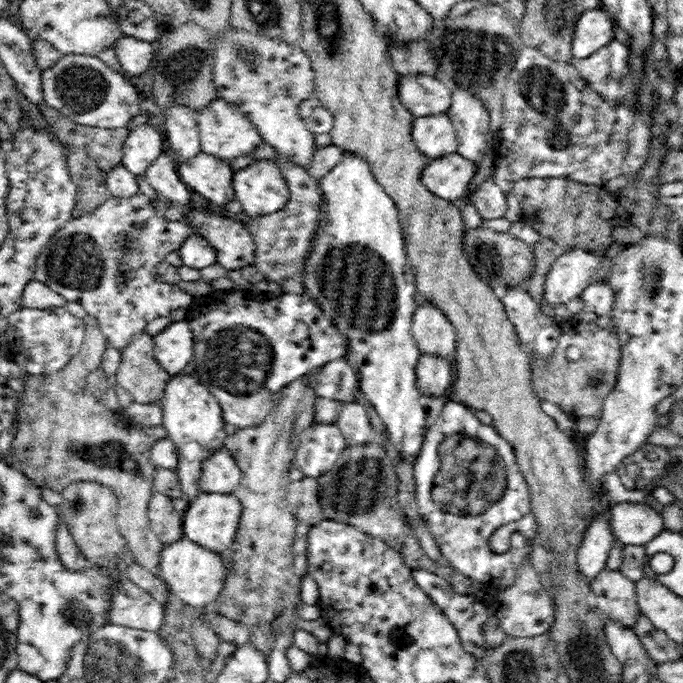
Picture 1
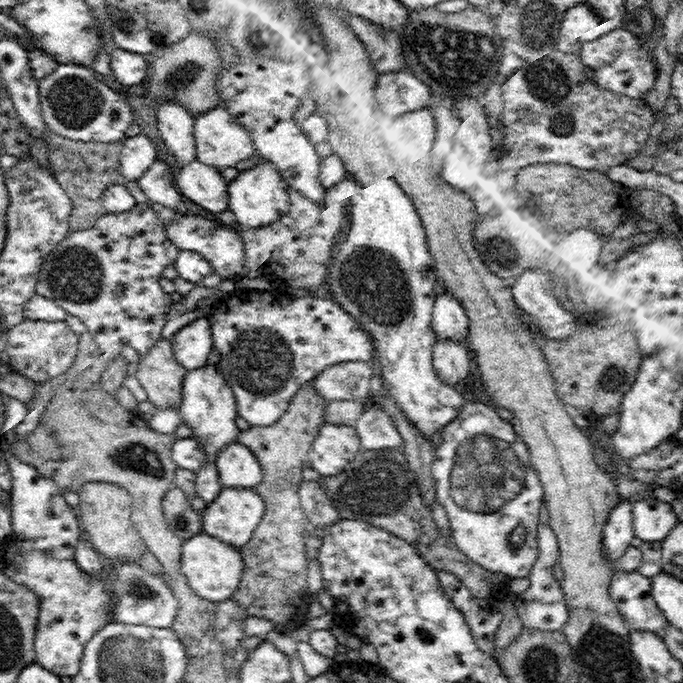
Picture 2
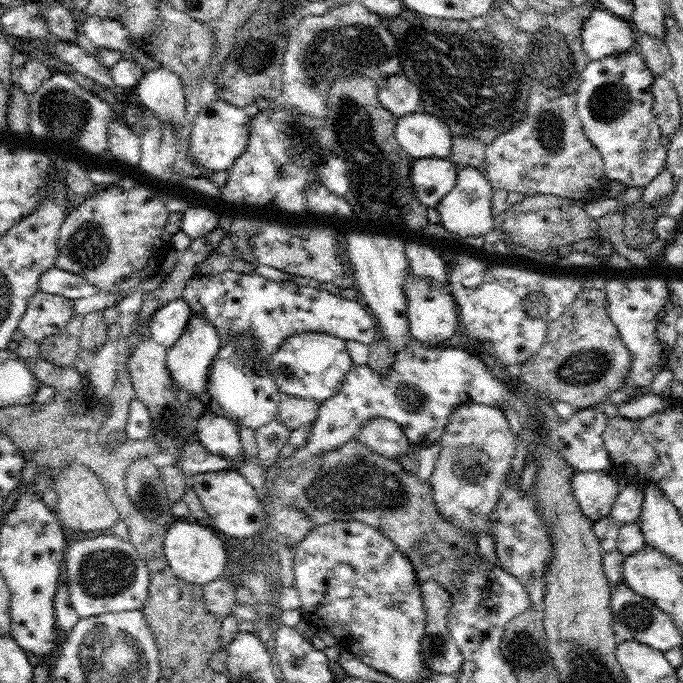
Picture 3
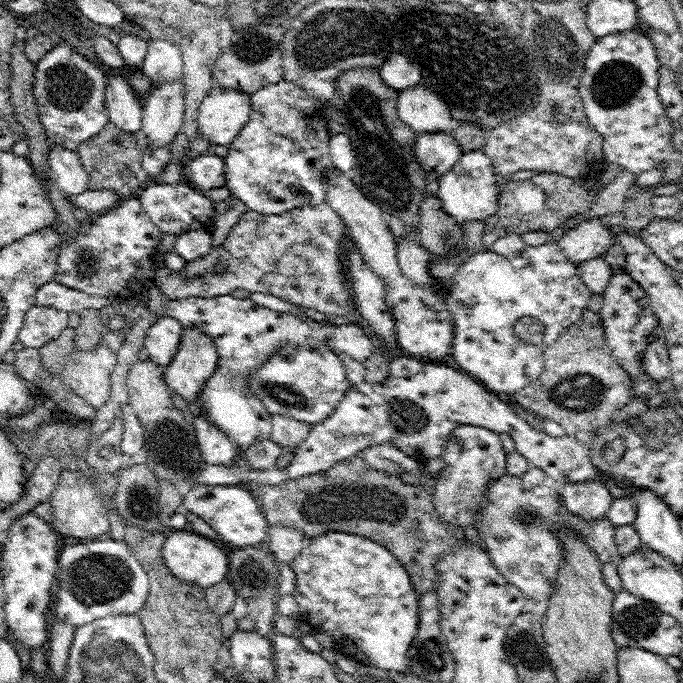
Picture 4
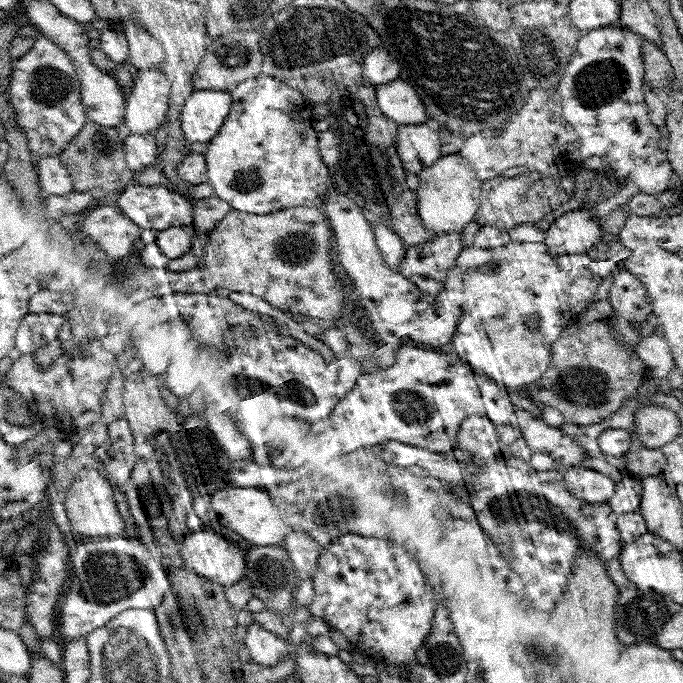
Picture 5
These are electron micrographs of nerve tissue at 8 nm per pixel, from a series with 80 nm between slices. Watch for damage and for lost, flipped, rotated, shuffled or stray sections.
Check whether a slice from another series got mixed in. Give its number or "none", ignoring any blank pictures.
none

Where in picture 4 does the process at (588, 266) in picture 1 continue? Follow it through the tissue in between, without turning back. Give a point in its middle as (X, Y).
(590, 239)

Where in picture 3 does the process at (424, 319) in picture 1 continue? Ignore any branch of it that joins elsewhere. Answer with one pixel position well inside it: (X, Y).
(424, 262)

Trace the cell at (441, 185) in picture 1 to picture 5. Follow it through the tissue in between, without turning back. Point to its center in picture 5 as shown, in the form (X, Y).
(419, 146)

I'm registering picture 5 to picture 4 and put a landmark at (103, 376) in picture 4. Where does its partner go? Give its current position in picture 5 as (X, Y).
(98, 385)

